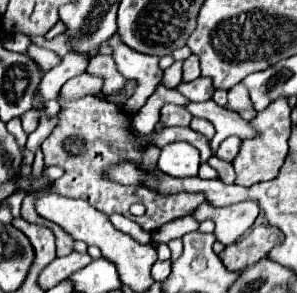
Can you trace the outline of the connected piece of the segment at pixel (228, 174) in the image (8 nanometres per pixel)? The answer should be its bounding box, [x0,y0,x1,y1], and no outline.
[207,155,237,184]

